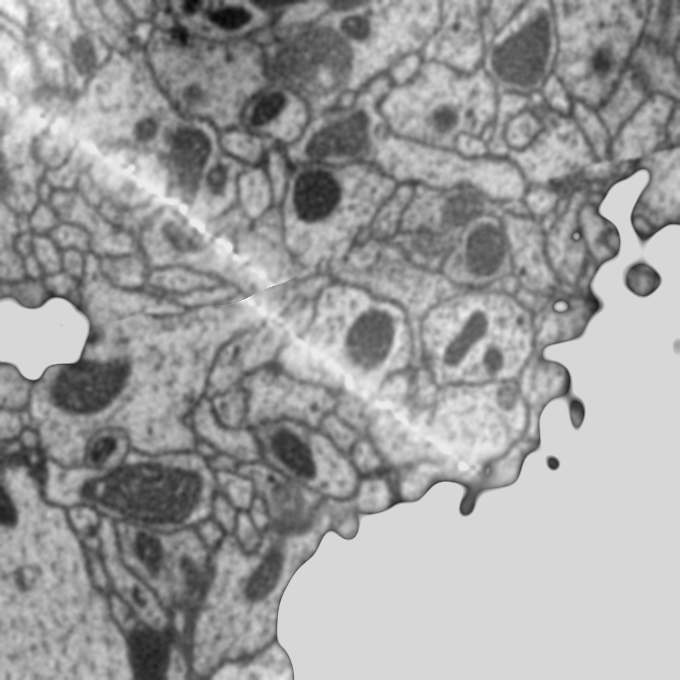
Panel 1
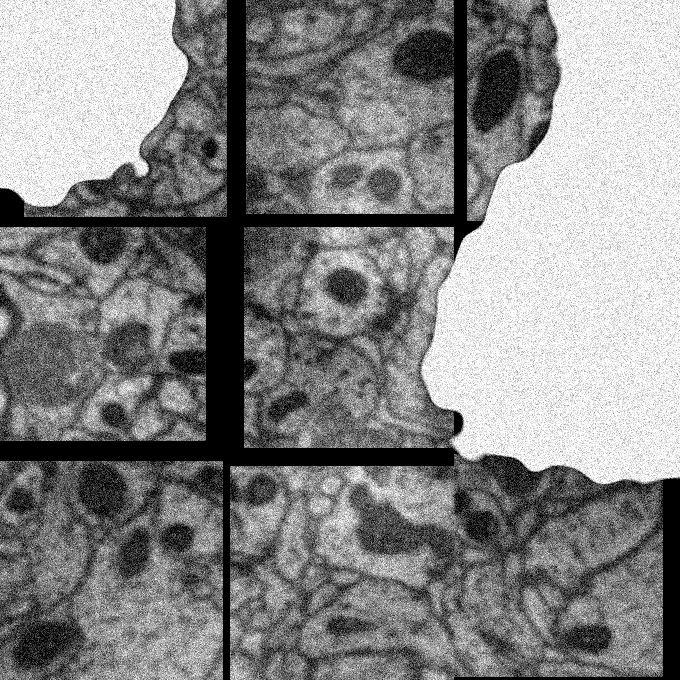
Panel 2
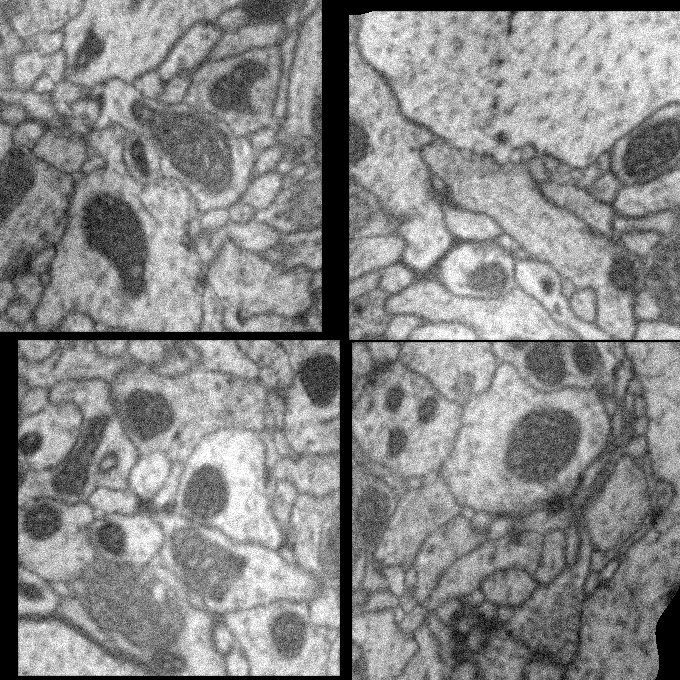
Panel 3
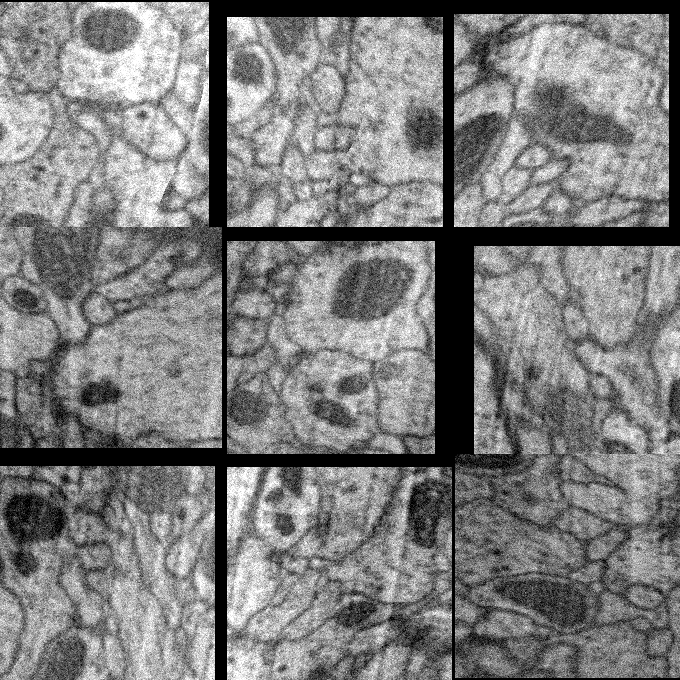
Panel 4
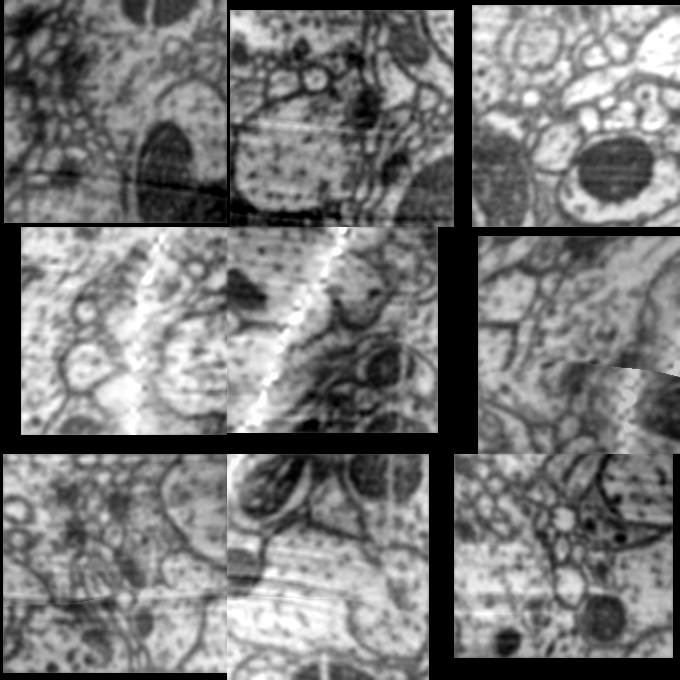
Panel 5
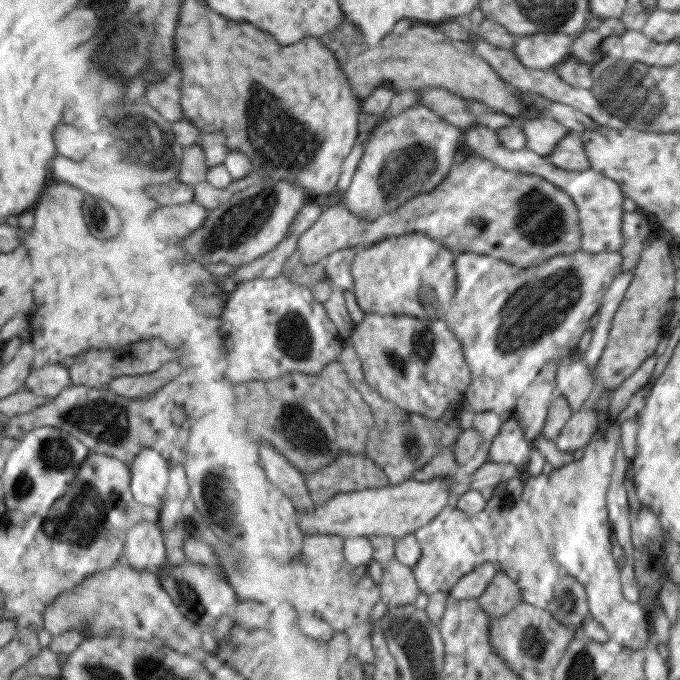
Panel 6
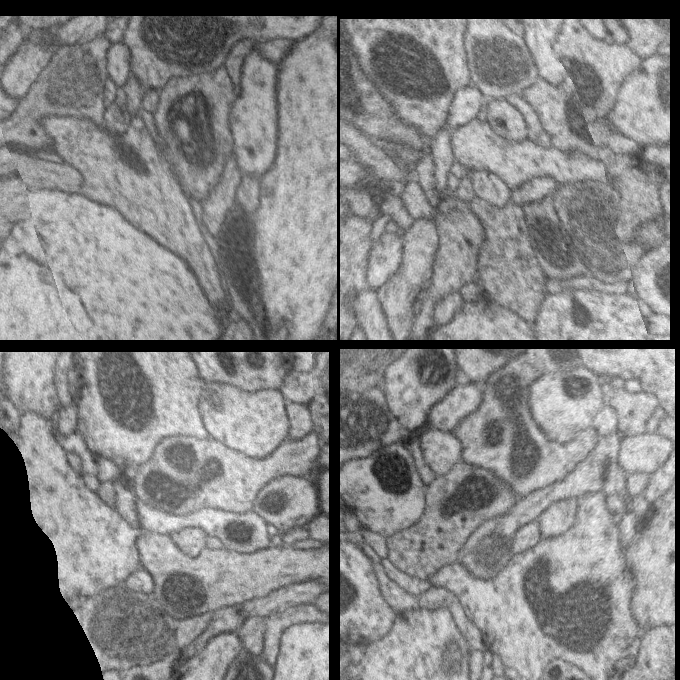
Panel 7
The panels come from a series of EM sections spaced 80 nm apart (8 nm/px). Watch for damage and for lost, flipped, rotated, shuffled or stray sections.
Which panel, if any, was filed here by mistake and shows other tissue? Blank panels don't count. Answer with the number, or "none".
5

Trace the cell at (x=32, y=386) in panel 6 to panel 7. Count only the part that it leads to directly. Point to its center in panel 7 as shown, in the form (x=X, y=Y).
(x=557, y=518)

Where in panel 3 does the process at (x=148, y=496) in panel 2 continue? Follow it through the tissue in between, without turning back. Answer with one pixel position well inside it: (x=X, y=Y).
(x=43, y=536)

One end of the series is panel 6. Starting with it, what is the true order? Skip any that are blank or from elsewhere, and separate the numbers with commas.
6, 4, 1, 3, 7, 2

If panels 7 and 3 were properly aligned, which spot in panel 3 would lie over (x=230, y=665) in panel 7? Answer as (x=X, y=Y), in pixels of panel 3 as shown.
(x=646, y=177)

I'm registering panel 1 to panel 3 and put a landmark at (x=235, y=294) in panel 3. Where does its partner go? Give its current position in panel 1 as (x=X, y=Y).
(x=264, y=385)

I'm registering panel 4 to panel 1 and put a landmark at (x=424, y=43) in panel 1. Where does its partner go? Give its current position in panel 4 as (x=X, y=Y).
(x=546, y=294)

